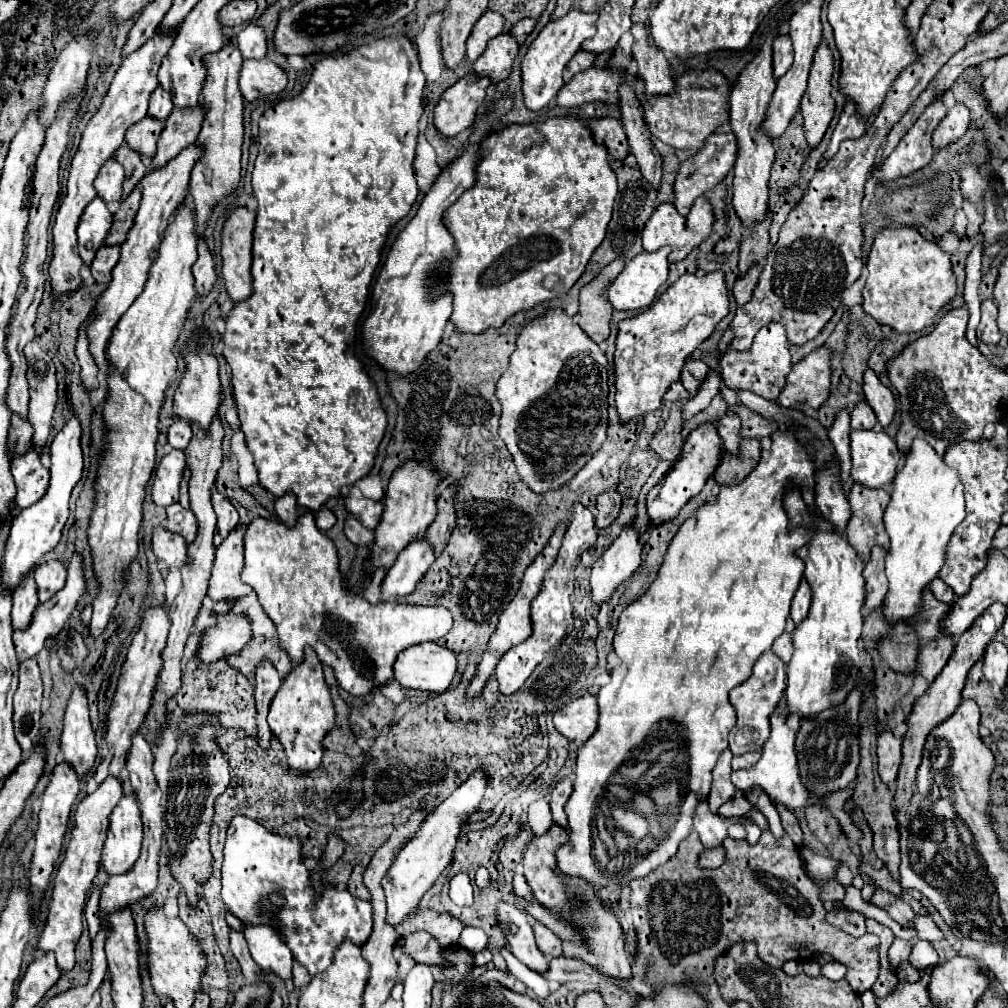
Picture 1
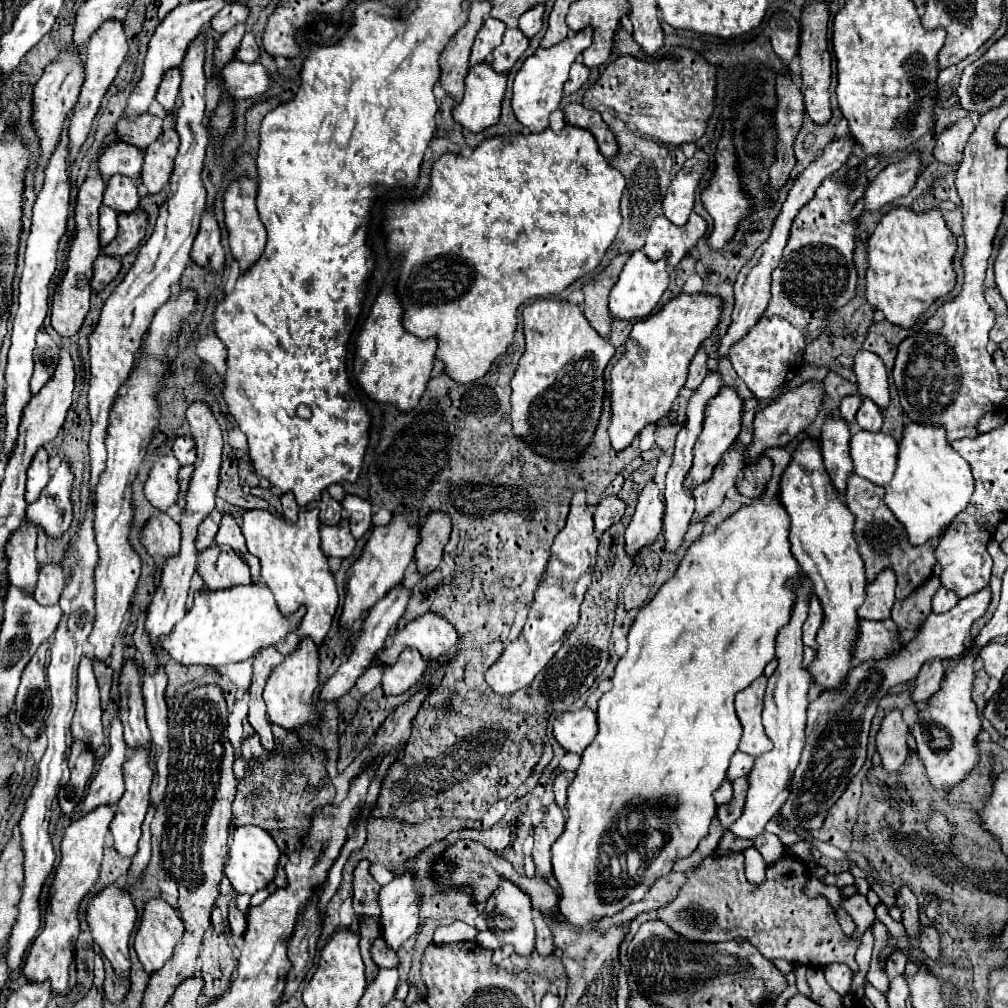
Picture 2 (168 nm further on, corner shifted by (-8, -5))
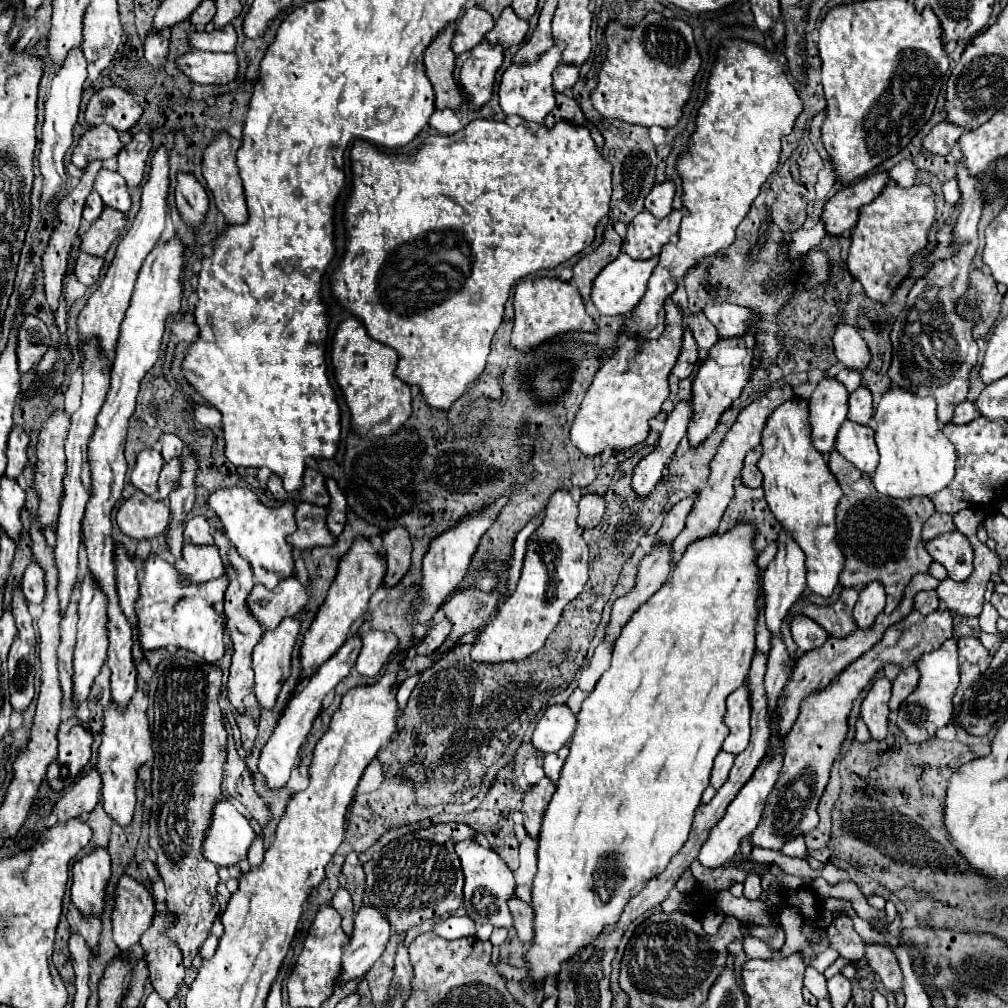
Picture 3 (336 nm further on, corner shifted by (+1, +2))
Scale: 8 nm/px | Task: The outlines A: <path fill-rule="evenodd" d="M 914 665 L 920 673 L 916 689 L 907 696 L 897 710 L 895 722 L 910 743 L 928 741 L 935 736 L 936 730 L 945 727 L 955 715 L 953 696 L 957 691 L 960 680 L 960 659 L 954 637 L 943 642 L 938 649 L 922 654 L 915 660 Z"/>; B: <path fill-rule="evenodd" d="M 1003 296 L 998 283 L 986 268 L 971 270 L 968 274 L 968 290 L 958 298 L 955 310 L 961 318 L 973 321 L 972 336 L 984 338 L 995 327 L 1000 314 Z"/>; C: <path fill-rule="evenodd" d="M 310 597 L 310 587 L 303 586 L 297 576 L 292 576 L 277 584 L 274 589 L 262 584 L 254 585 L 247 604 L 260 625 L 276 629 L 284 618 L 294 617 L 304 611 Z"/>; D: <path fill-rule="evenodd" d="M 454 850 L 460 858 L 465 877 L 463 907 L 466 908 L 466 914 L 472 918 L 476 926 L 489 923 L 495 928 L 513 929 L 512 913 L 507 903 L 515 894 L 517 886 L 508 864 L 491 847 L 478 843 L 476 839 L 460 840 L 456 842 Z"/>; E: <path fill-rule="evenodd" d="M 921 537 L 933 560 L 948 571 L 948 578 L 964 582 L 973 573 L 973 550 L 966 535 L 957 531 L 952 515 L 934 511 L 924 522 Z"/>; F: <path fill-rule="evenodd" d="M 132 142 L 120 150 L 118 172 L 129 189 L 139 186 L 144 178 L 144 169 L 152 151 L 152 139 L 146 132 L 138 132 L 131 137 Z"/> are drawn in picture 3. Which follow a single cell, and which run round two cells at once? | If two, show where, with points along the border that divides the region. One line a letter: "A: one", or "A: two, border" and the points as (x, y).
A: one
B: one
C: one
D: one
E: two, border (956, 531), (940, 533), (925, 543)
F: one

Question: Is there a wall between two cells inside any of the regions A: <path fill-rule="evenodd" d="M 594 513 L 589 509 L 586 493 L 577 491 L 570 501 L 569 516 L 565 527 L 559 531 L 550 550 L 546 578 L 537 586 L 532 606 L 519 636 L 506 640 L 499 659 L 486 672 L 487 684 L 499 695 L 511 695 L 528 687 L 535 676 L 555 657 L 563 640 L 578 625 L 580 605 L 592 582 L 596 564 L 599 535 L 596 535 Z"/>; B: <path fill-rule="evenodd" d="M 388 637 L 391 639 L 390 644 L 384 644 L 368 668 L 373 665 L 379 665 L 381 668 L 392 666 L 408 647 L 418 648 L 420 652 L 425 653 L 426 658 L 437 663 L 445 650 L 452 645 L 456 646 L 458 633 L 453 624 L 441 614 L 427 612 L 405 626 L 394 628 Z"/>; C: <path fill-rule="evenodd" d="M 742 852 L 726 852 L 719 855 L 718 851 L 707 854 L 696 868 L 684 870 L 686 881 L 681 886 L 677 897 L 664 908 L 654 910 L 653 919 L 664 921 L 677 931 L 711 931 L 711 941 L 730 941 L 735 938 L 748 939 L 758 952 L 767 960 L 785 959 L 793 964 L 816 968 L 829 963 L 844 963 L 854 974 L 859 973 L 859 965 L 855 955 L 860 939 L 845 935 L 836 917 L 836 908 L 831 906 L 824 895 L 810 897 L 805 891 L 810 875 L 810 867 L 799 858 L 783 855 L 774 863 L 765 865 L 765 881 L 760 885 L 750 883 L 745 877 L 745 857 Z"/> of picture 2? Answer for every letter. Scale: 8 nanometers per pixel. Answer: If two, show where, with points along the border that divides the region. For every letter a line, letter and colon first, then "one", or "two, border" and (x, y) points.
A: one
B: one
C: one

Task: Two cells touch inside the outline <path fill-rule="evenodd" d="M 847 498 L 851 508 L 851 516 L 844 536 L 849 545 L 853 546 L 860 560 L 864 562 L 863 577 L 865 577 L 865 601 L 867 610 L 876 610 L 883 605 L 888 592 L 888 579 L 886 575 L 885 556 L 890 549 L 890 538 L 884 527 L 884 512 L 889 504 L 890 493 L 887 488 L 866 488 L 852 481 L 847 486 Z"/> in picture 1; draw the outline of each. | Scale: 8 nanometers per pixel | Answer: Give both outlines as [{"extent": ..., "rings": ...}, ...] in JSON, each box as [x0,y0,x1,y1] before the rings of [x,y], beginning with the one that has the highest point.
[{"extent":[843,481,890,563],"rings":[[[852,481],[847,486],[846,495],[851,516],[843,533],[860,560],[867,563],[873,547],[882,546],[886,551],[890,549],[890,538],[883,520],[890,493],[887,488],[866,488]]]},{"extent":[864,546,888,610],"rings":[[[882,546],[872,548],[869,562],[864,563],[865,601],[867,610],[876,610],[883,605],[888,592],[888,579],[885,564],[886,550]]]}]

